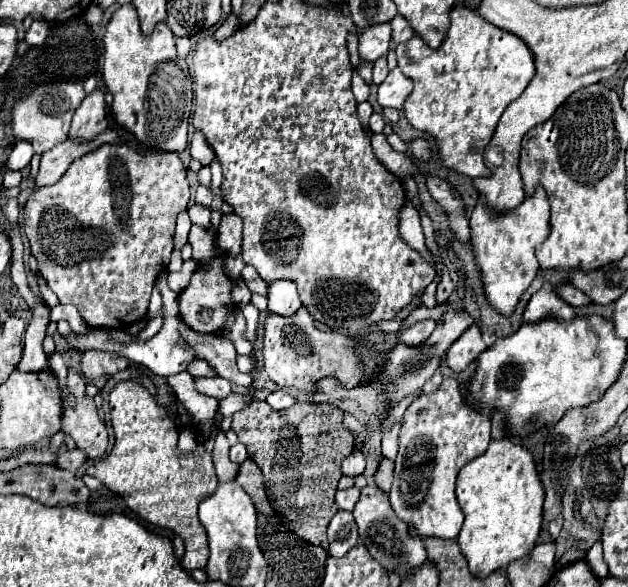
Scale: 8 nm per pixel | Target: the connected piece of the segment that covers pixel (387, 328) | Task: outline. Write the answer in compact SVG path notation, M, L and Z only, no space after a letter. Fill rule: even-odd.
M412 303L405 307L398 315L390 321L380 321L375 324L375 328L384 332L396 332L400 329L407 316L418 307L417 303Z

